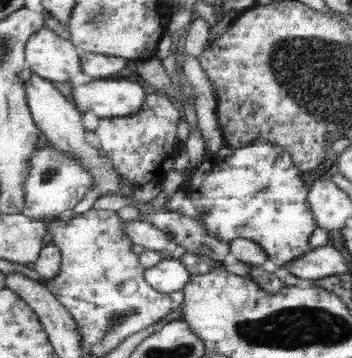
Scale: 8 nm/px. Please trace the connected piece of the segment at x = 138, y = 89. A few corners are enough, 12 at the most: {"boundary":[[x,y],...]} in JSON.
{"boundary":[[92,79],[72,86],[73,103],[99,119],[141,110],[139,82]]}

